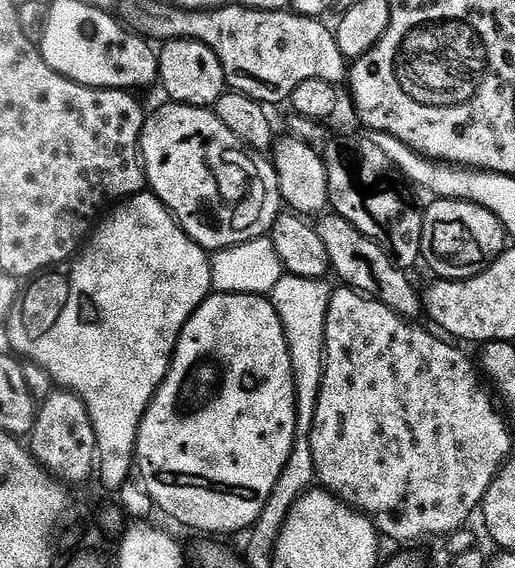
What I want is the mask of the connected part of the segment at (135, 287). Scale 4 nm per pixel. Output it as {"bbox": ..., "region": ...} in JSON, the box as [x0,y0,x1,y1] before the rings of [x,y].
{"bbox":[32,194,213,444],"region":[[[152,194],[126,199],[108,215],[88,237],[83,248],[85,257],[73,264],[77,271],[73,300],[69,300],[61,324],[33,348],[32,363],[40,364],[58,389],[71,391],[84,402],[93,428],[101,428],[101,432],[109,432],[109,436],[113,436],[113,428],[117,428],[117,436],[121,436],[121,444],[125,444],[129,436],[137,436],[133,433],[133,424],[141,426],[157,388],[169,373],[169,362],[183,326],[211,294],[213,266],[206,249],[200,248],[182,230],[172,212]]]}

